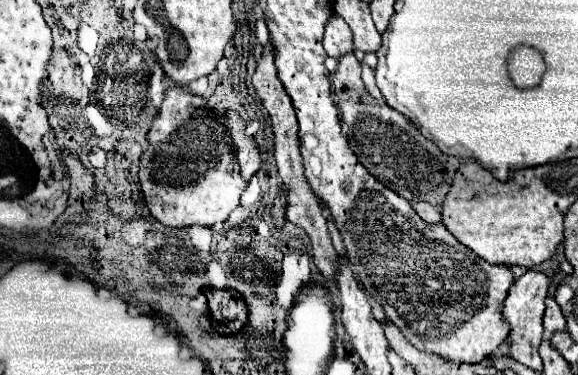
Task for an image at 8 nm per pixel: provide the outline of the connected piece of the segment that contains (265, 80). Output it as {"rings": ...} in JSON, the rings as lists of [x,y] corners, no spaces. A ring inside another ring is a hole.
{"rings":[[[272,44],[264,46],[264,54],[258,60],[258,68],[252,76],[252,84],[258,92],[258,96],[262,98],[266,110],[270,112],[272,118],[272,130],[274,130],[274,158],[278,164],[278,174],[282,178],[282,188],[288,190],[288,210],[286,210],[286,218],[300,226],[308,238],[310,238],[310,246],[312,246],[312,256],[314,256],[314,264],[318,266],[318,270],[324,274],[324,278],[336,278],[338,274],[338,262],[336,262],[336,250],[332,246],[330,240],[330,232],[326,226],[326,218],[322,214],[322,204],[320,198],[316,198],[316,192],[308,186],[308,180],[304,178],[304,166],[302,166],[302,156],[300,156],[300,140],[298,140],[298,126],[296,126],[296,114],[292,108],[292,102],[282,86],[282,82],[276,76],[276,66],[274,66],[274,48]]]}

